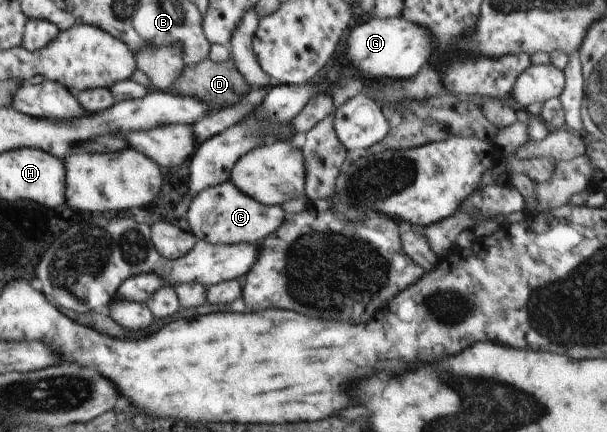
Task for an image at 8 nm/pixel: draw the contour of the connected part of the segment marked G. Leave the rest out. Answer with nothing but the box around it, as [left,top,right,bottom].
[346,18,434,80]

